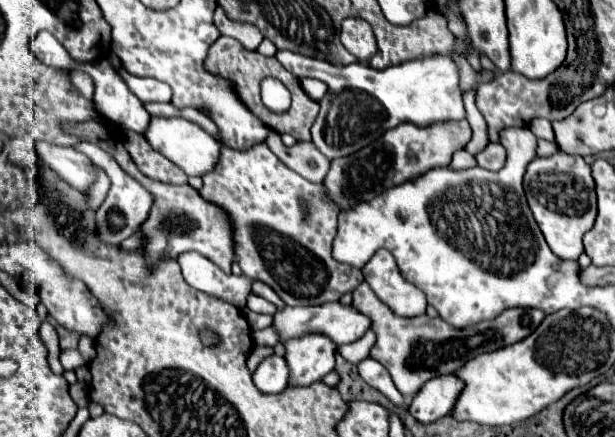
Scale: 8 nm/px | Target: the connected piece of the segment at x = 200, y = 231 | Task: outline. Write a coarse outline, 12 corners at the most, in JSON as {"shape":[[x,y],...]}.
{"shape":[[63,124],[97,142],[155,196],[141,232],[149,264],[195,250],[231,273],[231,226],[189,184],[147,178],[101,124]]}

